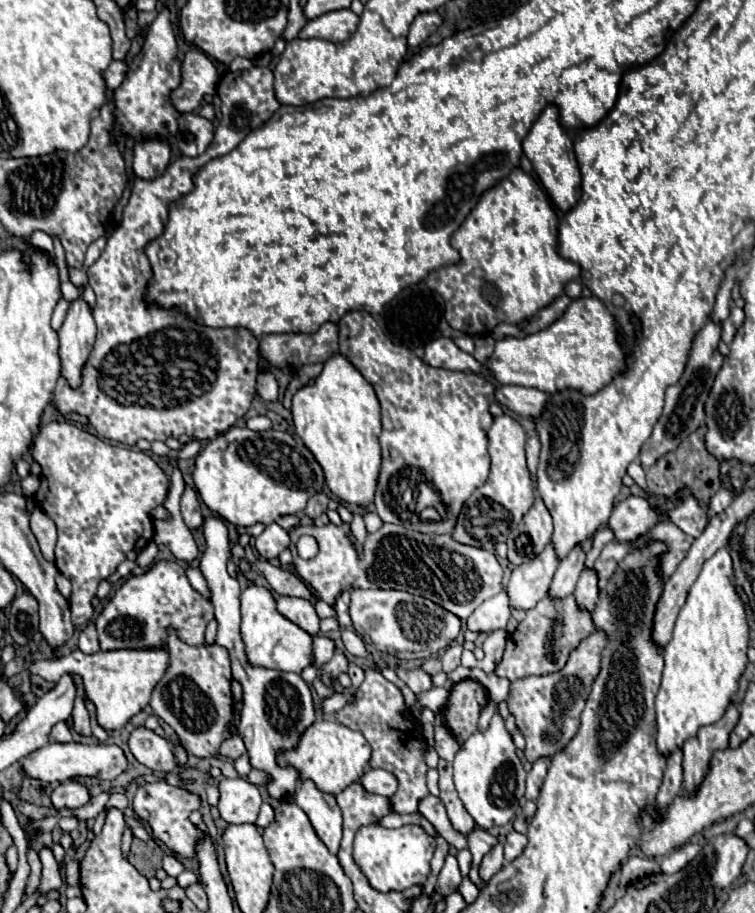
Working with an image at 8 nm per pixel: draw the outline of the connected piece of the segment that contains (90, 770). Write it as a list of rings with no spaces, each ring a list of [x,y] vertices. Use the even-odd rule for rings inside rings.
[[[50,743],[48,747],[40,747],[20,761],[22,771],[30,779],[38,779],[42,783],[62,783],[72,777],[98,777],[98,779],[116,779],[128,765],[124,753],[116,745],[82,745],[82,743]]]

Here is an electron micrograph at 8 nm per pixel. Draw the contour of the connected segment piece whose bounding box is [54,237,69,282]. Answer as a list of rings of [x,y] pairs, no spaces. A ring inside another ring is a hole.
[[[54,237],[54,255],[56,255],[56,263],[60,265],[60,281],[65,282],[68,280],[68,265],[65,258],[64,249],[62,249],[62,243],[58,237]]]

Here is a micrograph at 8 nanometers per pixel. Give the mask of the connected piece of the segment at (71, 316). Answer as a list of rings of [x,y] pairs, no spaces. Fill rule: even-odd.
[[[80,295],[70,301],[66,319],[58,331],[60,335],[60,359],[62,359],[62,375],[68,379],[72,387],[80,385],[80,371],[92,353],[92,345],[96,339],[96,323],[92,317],[90,305]]]

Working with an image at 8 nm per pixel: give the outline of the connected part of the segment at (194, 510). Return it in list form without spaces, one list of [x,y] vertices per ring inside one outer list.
[[[186,485],[186,491],[184,491],[182,501],[180,501],[180,509],[182,509],[182,519],[190,531],[196,531],[204,523],[198,497],[190,485]]]

